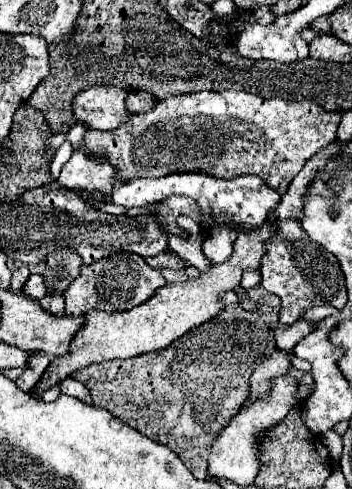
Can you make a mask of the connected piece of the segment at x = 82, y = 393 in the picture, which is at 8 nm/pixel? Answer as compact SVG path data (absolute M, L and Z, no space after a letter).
M68 377L68 379L60 381L60 383L58 383L58 387L60 387L62 395L70 395L70 397L80 399L82 403L92 405L92 401L90 401L90 393L88 393L88 389L84 387L84 383L80 383L80 381L76 381L76 379L70 379L70 377Z

